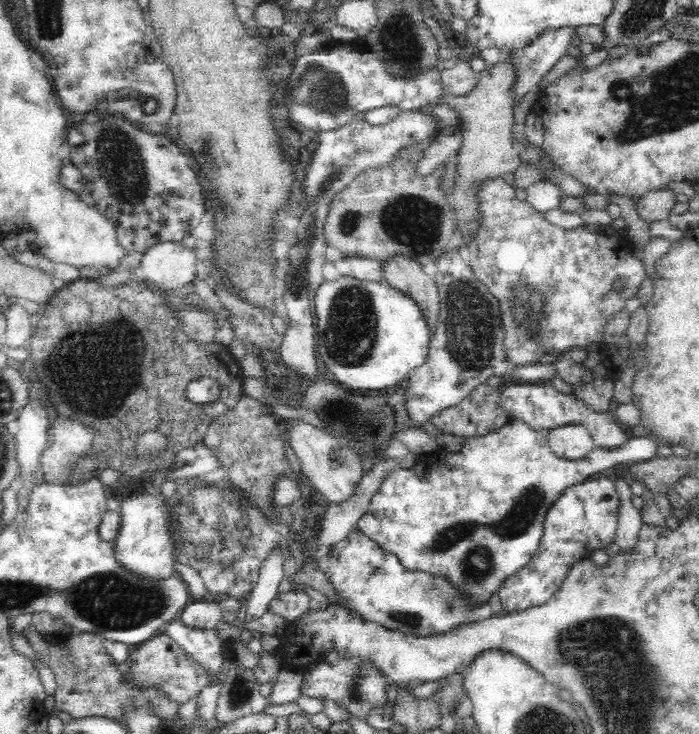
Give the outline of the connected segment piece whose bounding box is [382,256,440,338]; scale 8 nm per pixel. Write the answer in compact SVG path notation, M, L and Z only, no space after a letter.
M394 256L382 262L382 267L383 278L387 281L387 284L408 295L420 307L422 316L426 317L426 323L428 323L428 329L430 329L430 338L432 338L437 327L440 308L440 295L438 294L437 283L424 273L423 266L418 261L408 257Z

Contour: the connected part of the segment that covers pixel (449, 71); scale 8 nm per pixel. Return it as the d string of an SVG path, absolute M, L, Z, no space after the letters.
M458 60L454 64L440 66L441 82L444 93L452 96L464 96L476 88L481 74L473 71L470 63Z

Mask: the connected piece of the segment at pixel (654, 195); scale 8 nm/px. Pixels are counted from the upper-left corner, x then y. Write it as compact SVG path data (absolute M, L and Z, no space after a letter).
M669 189L655 190L646 193L636 202L637 213L642 220L651 223L661 220L668 220L672 214L672 208L676 204L676 193Z

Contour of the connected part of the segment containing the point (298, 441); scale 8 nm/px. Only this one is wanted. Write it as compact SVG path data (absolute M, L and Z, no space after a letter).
M290 419L287 421L293 426L288 431L290 447L294 448L300 464L302 473L312 480L318 494L324 495L331 504L341 504L351 498L362 478L362 462L357 452L342 444L326 431L304 423L301 420Z

